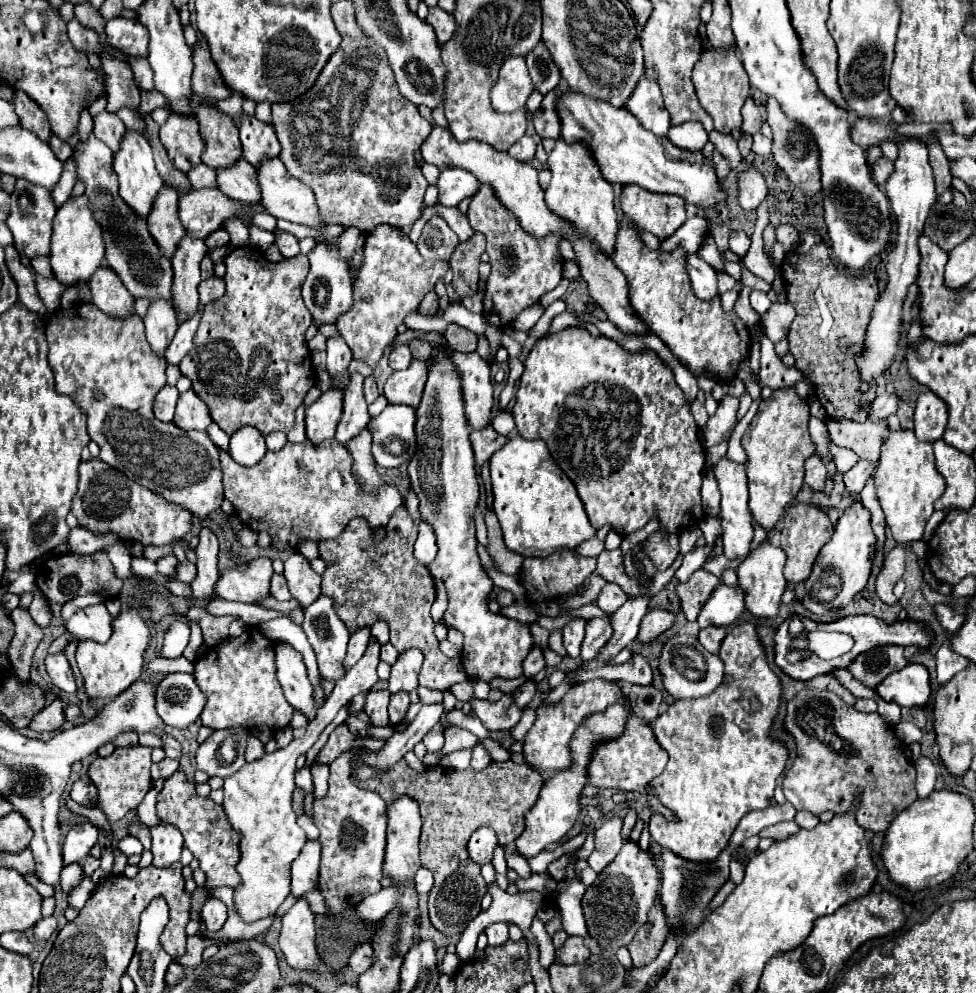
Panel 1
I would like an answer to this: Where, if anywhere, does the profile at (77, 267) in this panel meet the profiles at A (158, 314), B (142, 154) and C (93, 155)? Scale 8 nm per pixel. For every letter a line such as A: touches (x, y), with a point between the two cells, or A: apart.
A: apart
B: apart
C: touches (99, 226)

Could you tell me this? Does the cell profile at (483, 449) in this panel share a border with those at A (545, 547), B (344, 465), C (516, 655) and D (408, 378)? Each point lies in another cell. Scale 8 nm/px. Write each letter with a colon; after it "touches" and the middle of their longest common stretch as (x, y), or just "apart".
A: touches (498, 449)
B: apart
C: touches (472, 447)
D: apart

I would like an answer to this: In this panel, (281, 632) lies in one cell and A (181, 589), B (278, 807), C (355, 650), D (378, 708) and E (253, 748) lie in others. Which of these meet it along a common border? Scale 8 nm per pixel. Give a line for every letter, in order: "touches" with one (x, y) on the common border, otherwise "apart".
A: apart
B: touches (324, 703)
C: apart
D: apart
E: apart

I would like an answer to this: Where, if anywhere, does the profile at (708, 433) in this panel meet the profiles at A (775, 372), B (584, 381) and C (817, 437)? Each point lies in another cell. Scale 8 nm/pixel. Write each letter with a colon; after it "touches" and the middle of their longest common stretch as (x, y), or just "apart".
A: apart
B: touches (701, 438)
C: apart

